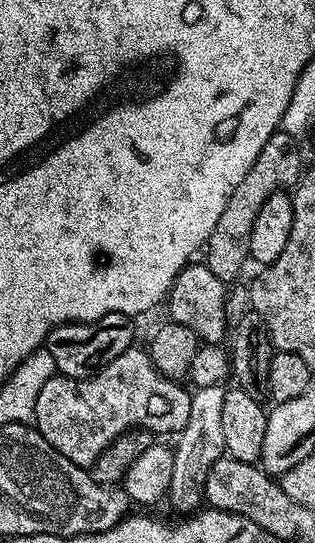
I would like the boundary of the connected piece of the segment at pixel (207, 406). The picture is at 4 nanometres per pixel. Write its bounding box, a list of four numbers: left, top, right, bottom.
[168,384,227,515]

